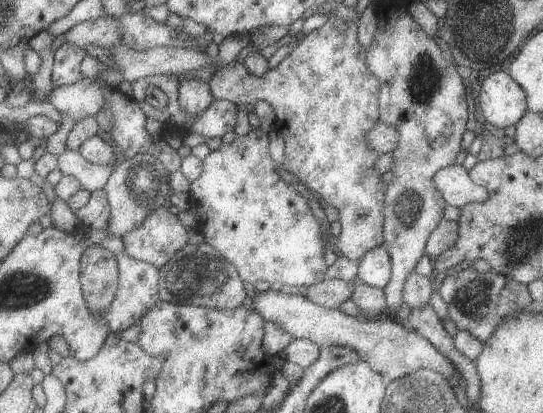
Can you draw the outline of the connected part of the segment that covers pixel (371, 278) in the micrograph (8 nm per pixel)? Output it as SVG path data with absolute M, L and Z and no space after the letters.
M383 246L374 247L357 262L358 280L371 287L383 289L391 275L391 260Z

